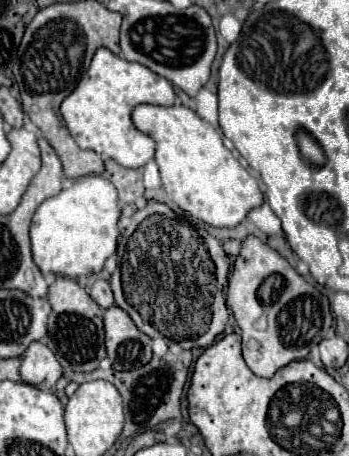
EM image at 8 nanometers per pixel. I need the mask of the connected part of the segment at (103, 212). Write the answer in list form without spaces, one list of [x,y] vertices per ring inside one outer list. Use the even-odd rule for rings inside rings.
[[[99,174],[83,176],[71,188],[47,198],[31,222],[31,250],[33,262],[41,274],[57,274],[77,278],[83,274],[101,272],[105,260],[117,248],[117,190]]]

